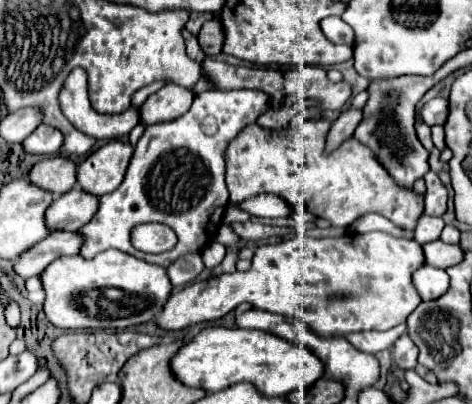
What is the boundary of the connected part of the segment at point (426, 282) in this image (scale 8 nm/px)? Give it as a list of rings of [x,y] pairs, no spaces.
[[[423,265],[413,273],[413,285],[415,285],[421,301],[433,301],[449,289],[449,277],[443,269]]]

